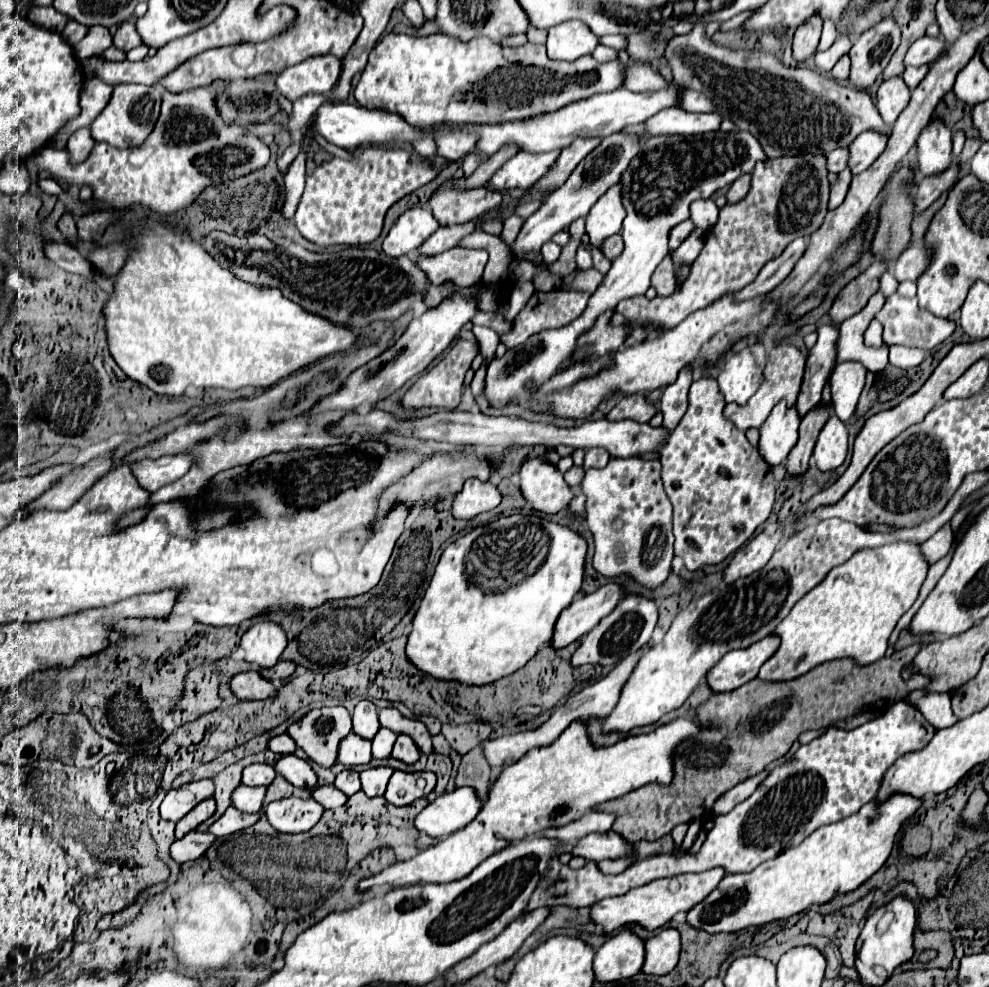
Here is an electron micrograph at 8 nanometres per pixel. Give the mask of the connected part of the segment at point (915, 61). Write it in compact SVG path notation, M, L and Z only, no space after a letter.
M922 36L920 40L916 40L904 58L904 66L922 66L922 64L930 64L934 62L940 52L944 50L944 38L932 38L932 36Z

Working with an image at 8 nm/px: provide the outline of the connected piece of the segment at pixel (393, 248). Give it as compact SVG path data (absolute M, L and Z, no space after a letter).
M410 208L390 228L388 236L384 238L382 250L394 258L410 254L412 250L420 248L420 244L428 240L428 236L432 236L438 226L440 224L436 224L430 208Z

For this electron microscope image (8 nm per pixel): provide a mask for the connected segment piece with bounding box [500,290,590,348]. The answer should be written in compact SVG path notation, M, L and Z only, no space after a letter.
M552 290L552 292L534 292L524 310L516 316L512 330L500 340L514 348L524 342L528 336L544 330L558 328L580 316L586 308L590 294L578 290Z

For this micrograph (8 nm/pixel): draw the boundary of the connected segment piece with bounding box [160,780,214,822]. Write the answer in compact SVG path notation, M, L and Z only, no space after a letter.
M194 780L176 790L170 790L160 804L160 818L178 822L186 812L190 812L200 800L214 794L212 780Z

